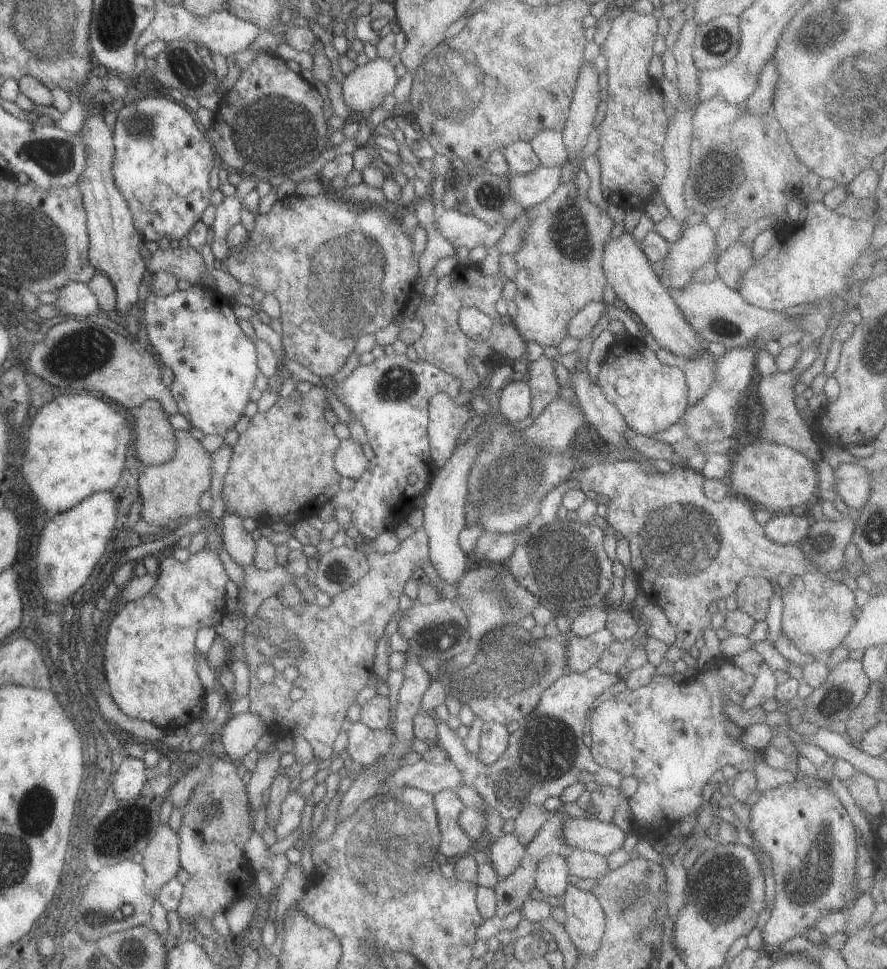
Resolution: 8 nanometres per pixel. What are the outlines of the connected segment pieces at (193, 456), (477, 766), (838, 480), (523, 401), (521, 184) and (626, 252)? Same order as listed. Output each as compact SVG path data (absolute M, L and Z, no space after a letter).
M174 430L173 437L175 440L173 457L161 465L147 465L137 480L138 498L141 501L140 520L147 524L157 524L161 529L174 528L177 519L181 519L181 516L188 519L204 514L199 507L198 500L201 494L208 490L211 482L211 454L201 446L199 440L191 436L188 430Z
M591 667L581 673L566 673L557 678L540 696L537 705L529 715L518 721L519 728L508 734L507 748L489 765L479 763L464 748L464 742L455 732L448 728L447 724L439 718L434 718L437 728L438 747L440 747L449 762L455 764L455 768L461 772L460 784L469 784L475 788L475 792L488 810L495 811L503 822L510 823L515 816L528 805L543 805L543 802L550 797L559 797L561 792L568 786L581 782L587 786L607 785L619 790L619 782L622 777L613 770L606 767L599 767L593 762L589 747L584 746L582 740L583 729L586 724L588 713L593 705L598 702L598 697L620 680L617 675L605 674L596 667Z
M840 463L833 469L835 492L847 507L861 508L871 492L871 471L863 466Z
M506 381L498 390L499 416L507 424L515 424L529 415L530 392L527 384L522 381Z
M539 165L529 174L505 175L509 182L509 194L517 200L517 204L521 204L522 211L543 202L557 189L561 183L561 167Z
M623 232L619 237L609 238L603 244L602 272L616 300L623 302L627 310L639 318L641 324L661 349L669 350L678 360L693 358L699 350L706 350L707 342L699 339L687 325L674 304L672 293L668 292L659 282L650 265L642 254L639 244L629 233Z

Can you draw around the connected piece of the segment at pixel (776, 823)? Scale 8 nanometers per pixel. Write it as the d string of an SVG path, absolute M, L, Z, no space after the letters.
M796 780L791 784L779 784L764 790L747 812L749 824L746 829L753 842L757 842L760 850L769 856L770 872L773 872L775 880L773 908L760 930L764 945L778 946L794 936L805 935L805 930L813 929L815 921L826 914L850 909L857 898L853 890L857 831L840 803L840 797L826 784Z

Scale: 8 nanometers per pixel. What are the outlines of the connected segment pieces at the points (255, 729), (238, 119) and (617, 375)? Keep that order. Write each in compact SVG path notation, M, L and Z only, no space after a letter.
M241 712L231 715L227 722L218 727L215 736L231 762L238 764L264 733L265 724L261 724L259 716L251 712Z
M260 52L245 66L231 89L223 95L223 100L214 112L213 122L205 131L206 139L213 144L221 163L248 176L255 185L277 175L287 175L317 159L328 146L327 137L331 130L321 111L323 97L322 89L294 74L282 59L269 52Z
M640 338L617 340L607 350L596 375L605 399L621 414L631 432L647 437L662 432L676 423L687 405L687 386L679 366L665 366L658 362Z

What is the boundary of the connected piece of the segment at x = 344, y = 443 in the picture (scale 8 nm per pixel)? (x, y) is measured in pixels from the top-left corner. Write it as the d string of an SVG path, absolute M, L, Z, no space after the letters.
M350 437L338 441L339 446L335 448L332 457L333 470L340 477L357 479L368 462L362 454L361 445Z

